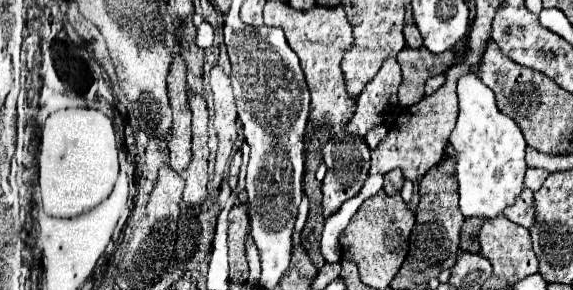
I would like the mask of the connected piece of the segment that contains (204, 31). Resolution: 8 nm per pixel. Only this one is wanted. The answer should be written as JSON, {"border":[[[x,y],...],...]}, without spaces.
{"border":[[[201,22],[197,26],[197,36],[195,36],[195,44],[199,48],[209,48],[213,44],[213,26],[207,22]]]}

